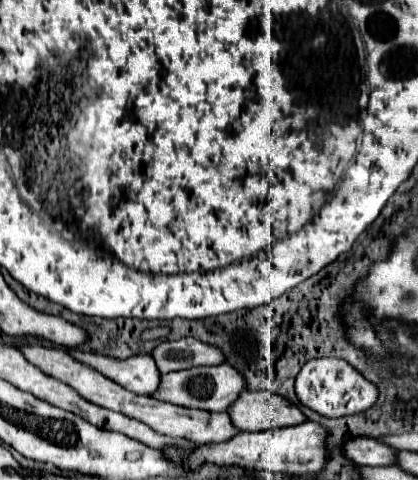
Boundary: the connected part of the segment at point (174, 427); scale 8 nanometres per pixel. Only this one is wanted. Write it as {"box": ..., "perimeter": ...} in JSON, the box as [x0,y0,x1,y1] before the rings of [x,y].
{"box":[17,344,237,444],"perimeter":[[[21,344],[17,348],[27,358],[27,362],[37,366],[43,374],[47,374],[47,376],[71,386],[73,390],[77,390],[79,396],[83,396],[87,402],[91,402],[95,406],[103,406],[103,408],[119,412],[119,414],[125,414],[133,420],[139,420],[139,422],[147,424],[151,430],[155,430],[159,434],[165,434],[165,436],[171,436],[171,438],[183,438],[183,440],[189,440],[189,442],[195,442],[195,444],[203,444],[203,442],[225,442],[231,436],[235,436],[235,432],[237,432],[231,426],[231,422],[227,418],[227,412],[211,414],[211,412],[203,412],[203,410],[187,410],[187,408],[181,408],[181,406],[175,406],[175,404],[153,400],[151,396],[133,394],[129,390],[123,390],[119,384],[111,382],[109,378],[101,376],[97,370],[93,370],[89,366],[83,366],[81,362],[75,362],[61,348],[47,348],[43,344]]]}

